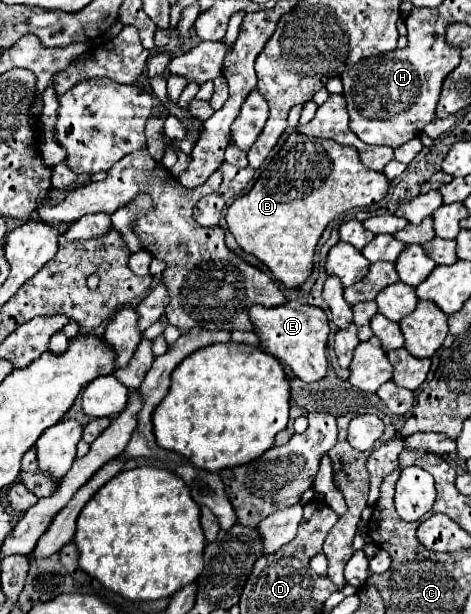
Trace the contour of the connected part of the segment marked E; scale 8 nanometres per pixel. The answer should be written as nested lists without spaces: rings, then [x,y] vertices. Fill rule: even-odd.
[[[288,301],[278,307],[262,307],[252,305],[250,307],[250,319],[254,327],[258,329],[260,345],[284,361],[298,379],[312,383],[326,377],[328,371],[328,357],[326,357],[326,345],[328,345],[328,319],[326,313],[320,307],[304,305],[300,301]]]

